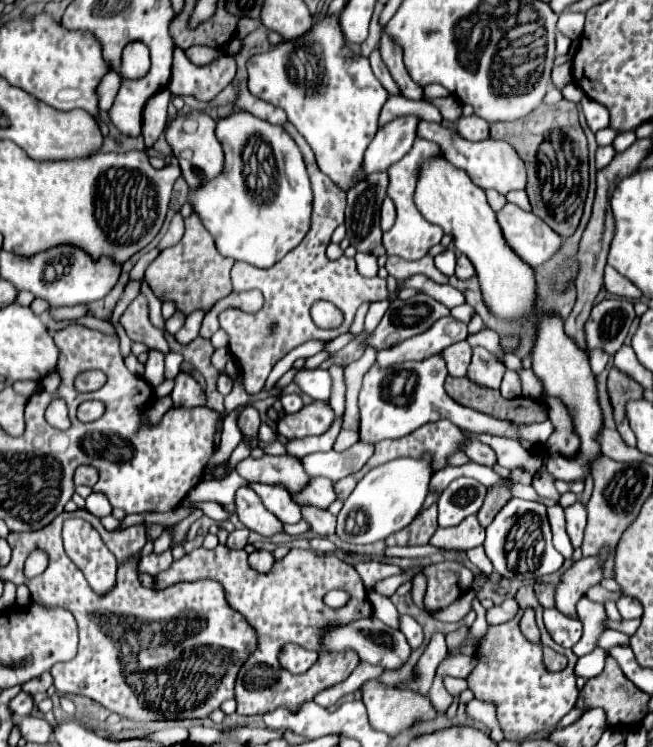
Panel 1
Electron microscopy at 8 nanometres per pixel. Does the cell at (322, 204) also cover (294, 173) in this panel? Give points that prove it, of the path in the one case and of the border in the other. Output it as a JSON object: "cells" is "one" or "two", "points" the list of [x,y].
{"cells":"two","points":[[292,250],[299,246],[299,243],[303,241],[311,228],[313,190],[302,151],[293,141],[293,138],[283,129],[283,126]]}

